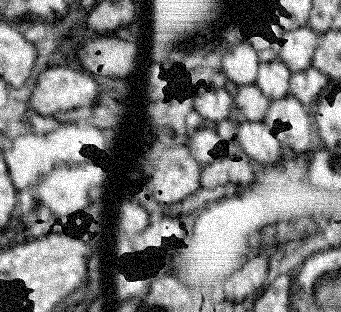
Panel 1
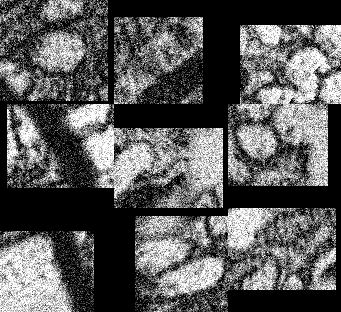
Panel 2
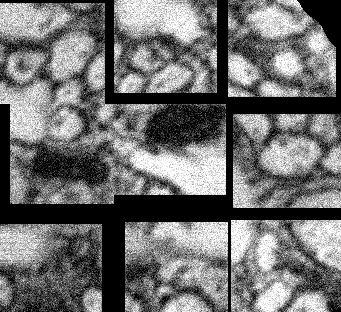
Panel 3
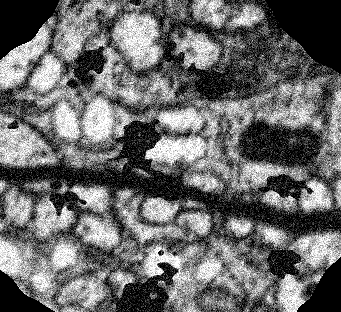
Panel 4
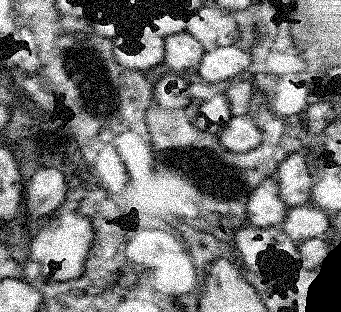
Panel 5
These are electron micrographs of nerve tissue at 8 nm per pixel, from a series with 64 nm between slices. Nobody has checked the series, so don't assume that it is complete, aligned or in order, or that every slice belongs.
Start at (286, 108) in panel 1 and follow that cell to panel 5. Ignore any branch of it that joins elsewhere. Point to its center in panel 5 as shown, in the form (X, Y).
(214, 27)

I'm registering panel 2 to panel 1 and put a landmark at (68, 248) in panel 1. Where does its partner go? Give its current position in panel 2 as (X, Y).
(42, 251)

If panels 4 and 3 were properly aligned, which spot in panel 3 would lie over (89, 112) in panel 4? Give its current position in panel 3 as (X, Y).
(244, 248)

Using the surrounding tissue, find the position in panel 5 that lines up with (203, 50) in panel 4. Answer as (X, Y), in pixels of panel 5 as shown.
(40, 187)

